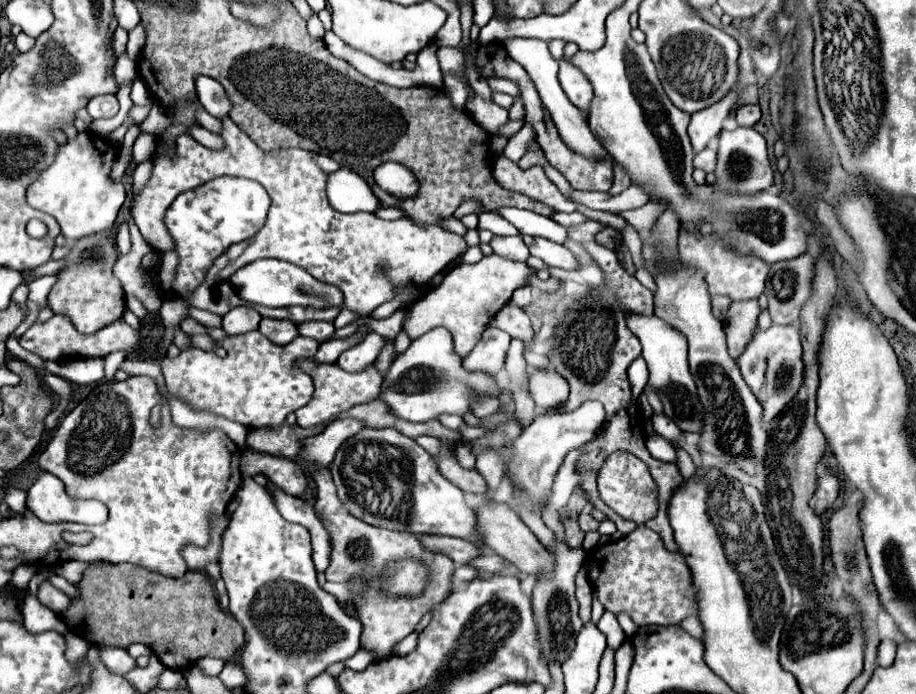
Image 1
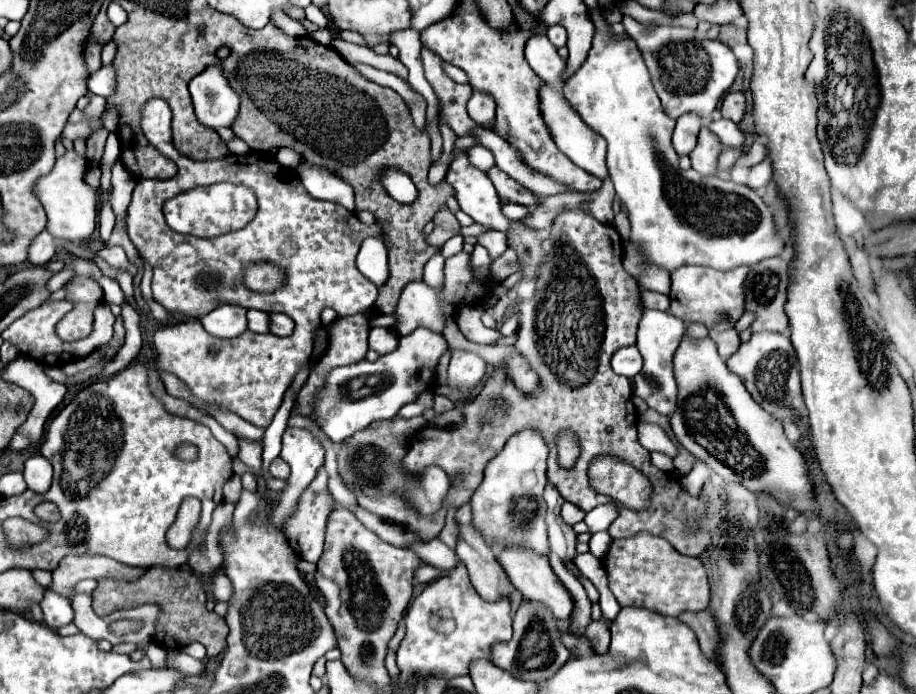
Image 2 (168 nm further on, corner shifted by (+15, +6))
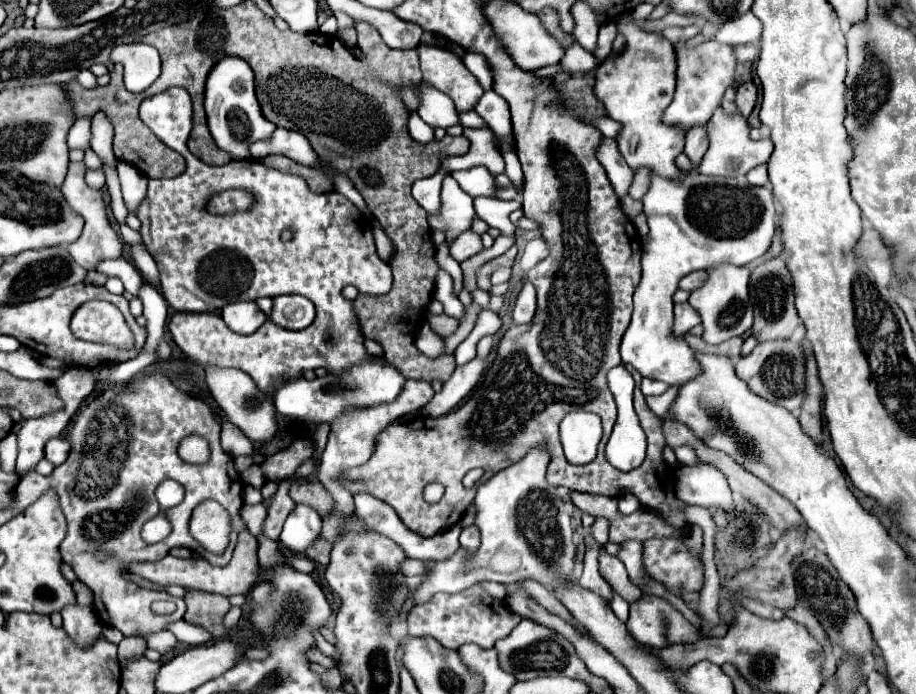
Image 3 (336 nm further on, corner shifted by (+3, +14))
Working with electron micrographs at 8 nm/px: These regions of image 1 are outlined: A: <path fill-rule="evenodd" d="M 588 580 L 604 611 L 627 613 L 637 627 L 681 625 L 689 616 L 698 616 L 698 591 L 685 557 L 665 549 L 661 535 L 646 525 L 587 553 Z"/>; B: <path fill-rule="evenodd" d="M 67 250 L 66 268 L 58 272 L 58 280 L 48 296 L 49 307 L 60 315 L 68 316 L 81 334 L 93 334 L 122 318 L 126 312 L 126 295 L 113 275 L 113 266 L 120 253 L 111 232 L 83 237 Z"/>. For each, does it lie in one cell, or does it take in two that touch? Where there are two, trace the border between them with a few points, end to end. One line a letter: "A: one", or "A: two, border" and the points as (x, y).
A: one
B: one

